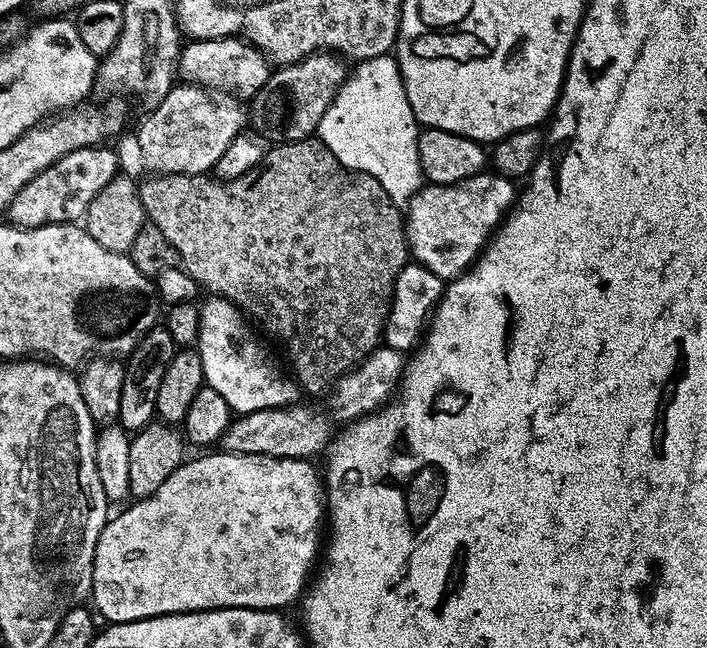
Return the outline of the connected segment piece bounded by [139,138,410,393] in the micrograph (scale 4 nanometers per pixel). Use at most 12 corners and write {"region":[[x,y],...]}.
{"region":[[320,139],[147,219],[288,343],[305,393],[381,347],[401,205]]}

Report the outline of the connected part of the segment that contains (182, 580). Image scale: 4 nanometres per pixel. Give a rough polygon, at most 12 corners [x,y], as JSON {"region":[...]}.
{"region":[[189,459],[109,519],[109,625],[285,610],[322,548],[306,460]]}

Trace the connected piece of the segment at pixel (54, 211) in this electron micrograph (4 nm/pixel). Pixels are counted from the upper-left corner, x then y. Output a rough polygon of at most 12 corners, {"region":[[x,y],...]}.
{"region":[[109,146],[83,148],[14,198],[18,228],[80,224],[121,175]]}

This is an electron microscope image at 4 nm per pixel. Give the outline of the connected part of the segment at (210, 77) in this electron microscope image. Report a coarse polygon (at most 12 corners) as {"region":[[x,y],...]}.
{"region":[[197,40],[180,53],[189,85],[255,97],[274,65],[247,40]]}

